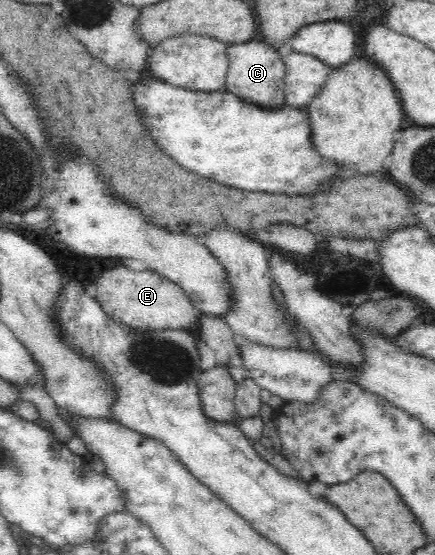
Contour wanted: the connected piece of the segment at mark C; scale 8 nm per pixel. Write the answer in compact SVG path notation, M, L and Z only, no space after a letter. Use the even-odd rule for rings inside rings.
M248 41L227 48L229 70L225 90L244 103L276 109L285 105L284 78L286 66L282 56L269 42Z

